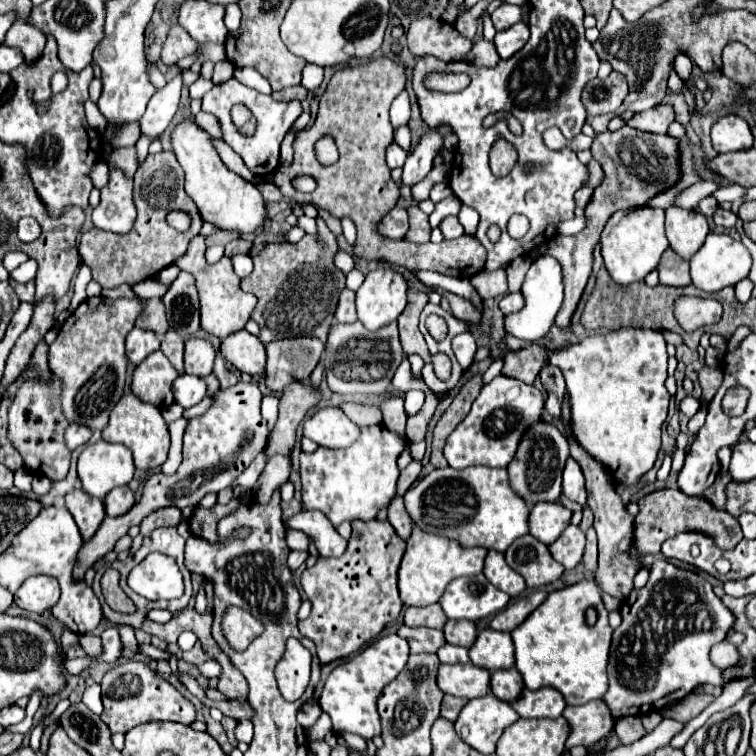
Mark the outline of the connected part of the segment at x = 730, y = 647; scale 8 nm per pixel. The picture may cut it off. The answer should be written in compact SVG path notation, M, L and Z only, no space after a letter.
M720 642L712 648L710 652L710 660L714 664L718 664L718 668L728 668L732 666L734 662L738 662L738 650L734 648L734 644L728 644L728 642Z

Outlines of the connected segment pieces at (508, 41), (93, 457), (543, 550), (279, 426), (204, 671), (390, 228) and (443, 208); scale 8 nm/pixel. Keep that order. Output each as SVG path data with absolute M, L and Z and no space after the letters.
M516 22L512 28L500 30L494 38L500 58L510 58L512 54L516 54L526 44L528 36L530 36L528 24L524 24L524 22Z
M106 440L86 446L78 458L78 476L84 484L84 492L96 498L104 498L118 486L128 486L134 478L134 470L132 450Z
M530 534L520 536L516 542L512 542L504 556L508 566L526 580L528 588L550 584L564 572L564 566L550 556L548 546Z
M310 380L288 384L280 398L280 416L274 424L270 440L264 448L266 458L274 454L290 456L296 442L296 428L304 420L306 412L320 402L320 388L314 388Z
M206 660L204 664L198 664L196 668L198 668L198 672L200 672L202 676L206 676L208 680L212 680L212 678L216 680L216 678L220 676L220 666L218 666L214 660Z
M392 208L380 222L378 222L378 232L384 238L390 240L400 240L408 232L408 214L404 208Z
M450 196L450 198L444 198L436 204L434 212L430 214L430 226L438 226L442 222L442 218L450 216L450 214L458 214L460 210L460 200L456 200L456 196Z

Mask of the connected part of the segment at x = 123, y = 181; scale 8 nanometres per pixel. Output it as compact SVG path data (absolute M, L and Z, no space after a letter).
M110 170L110 182L100 190L102 200L94 208L92 222L100 230L124 234L132 228L136 208L132 202L132 180L124 178L120 170Z

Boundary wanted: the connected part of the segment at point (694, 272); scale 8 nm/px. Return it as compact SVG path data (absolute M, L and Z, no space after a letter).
M708 234L704 246L690 260L692 284L704 292L720 292L726 286L736 286L742 278L748 276L752 266L752 256L740 240L734 240L728 234Z

